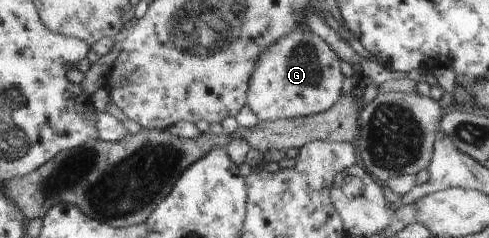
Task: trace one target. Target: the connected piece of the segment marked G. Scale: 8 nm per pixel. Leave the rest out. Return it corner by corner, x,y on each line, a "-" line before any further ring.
302,25
262,53
258,61
258,69
254,69
253,80
249,83
248,107
258,115
261,122
275,122
283,119
296,119
296,117
308,117
324,113
332,108
338,101
340,83
343,76
340,75
340,61
336,53
332,53
316,35
306,31
308,27

